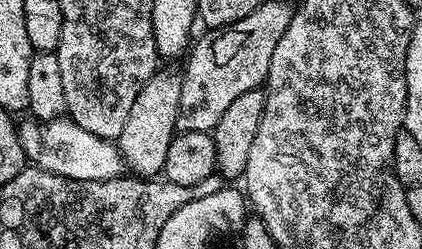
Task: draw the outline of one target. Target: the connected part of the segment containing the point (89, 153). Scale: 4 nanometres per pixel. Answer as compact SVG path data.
M31 117L25 119L25 123L19 124L18 130L24 158L31 166L78 181L114 179L125 170L124 158L120 156L120 148L113 140L94 137L94 133L86 133L86 129L82 129L82 125L78 125L73 119L67 117L47 121L37 121Z

